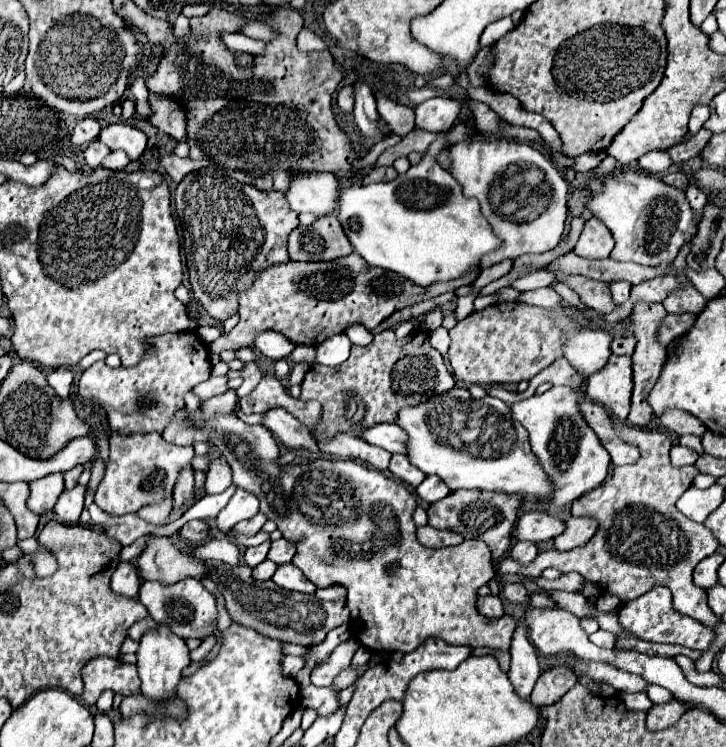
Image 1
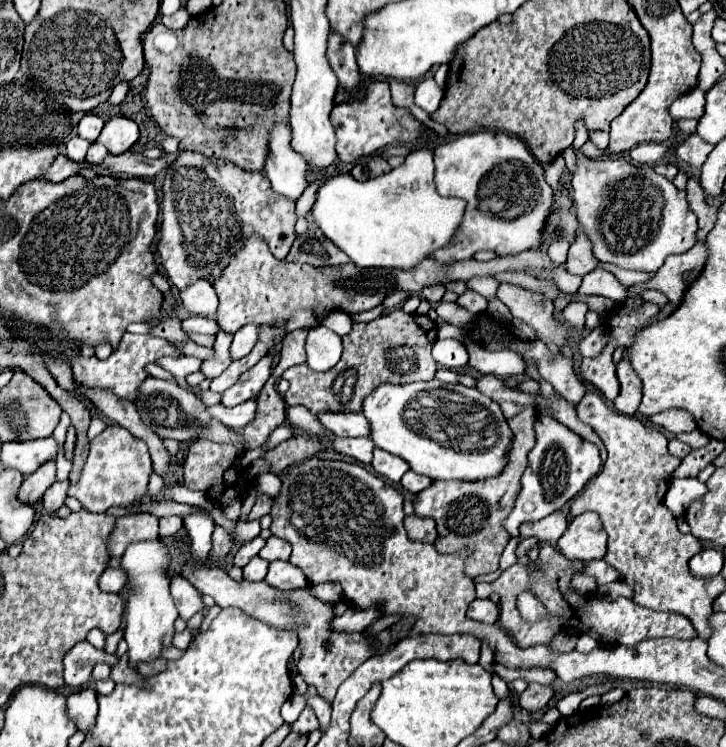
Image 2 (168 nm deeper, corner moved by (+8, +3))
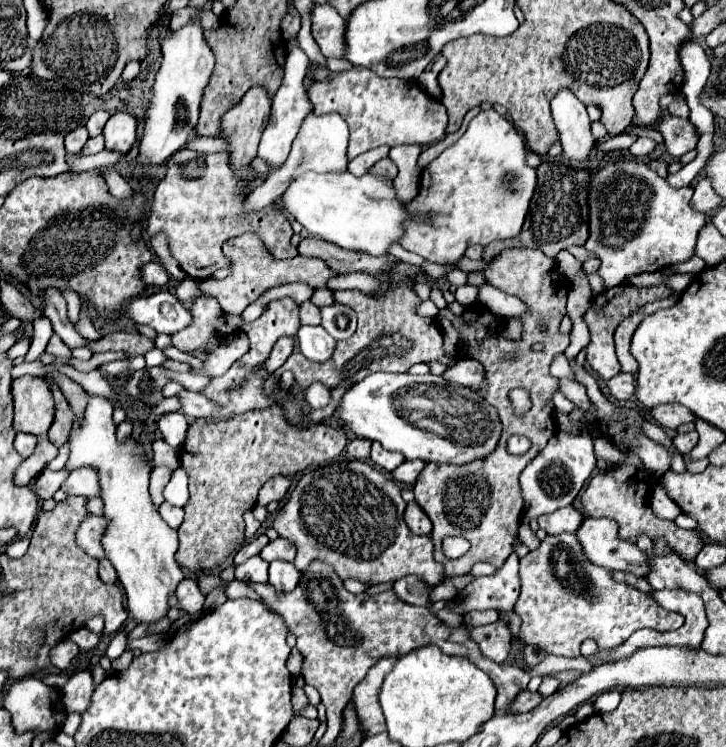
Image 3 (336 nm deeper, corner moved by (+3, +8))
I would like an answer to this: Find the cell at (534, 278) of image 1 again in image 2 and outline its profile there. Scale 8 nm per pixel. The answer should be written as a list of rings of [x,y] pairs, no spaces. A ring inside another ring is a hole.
[[[486,276],[486,278],[470,278],[470,280],[466,280],[466,286],[476,290],[478,294],[482,294],[484,298],[494,298],[500,282],[490,278],[490,276]]]

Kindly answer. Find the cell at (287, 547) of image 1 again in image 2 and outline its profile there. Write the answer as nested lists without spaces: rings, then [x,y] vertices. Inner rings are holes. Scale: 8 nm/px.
[[[270,536],[266,540],[266,546],[260,550],[258,554],[260,558],[268,560],[268,562],[274,562],[274,560],[288,560],[290,558],[290,546],[286,540],[280,540],[276,536]]]

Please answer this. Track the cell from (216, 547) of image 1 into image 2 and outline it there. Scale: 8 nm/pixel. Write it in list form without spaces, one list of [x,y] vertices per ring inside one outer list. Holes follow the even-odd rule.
[[[130,514],[118,518],[108,538],[108,556],[118,558],[124,554],[128,544],[158,538],[158,521],[152,514]]]

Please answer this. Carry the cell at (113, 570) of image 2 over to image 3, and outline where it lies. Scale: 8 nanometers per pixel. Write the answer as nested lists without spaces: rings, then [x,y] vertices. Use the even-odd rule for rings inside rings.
[[[105,559],[99,561],[99,577],[103,583],[117,583],[117,571],[113,569],[113,565]]]

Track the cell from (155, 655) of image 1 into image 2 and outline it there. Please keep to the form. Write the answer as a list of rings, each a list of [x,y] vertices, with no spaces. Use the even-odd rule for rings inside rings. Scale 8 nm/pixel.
[[[144,540],[132,542],[122,554],[120,568],[128,576],[128,596],[124,606],[124,640],[128,642],[130,662],[152,662],[160,656],[162,648],[172,646],[174,620],[178,618],[178,610],[170,596],[170,578],[168,578],[170,554],[168,546],[162,540]]]

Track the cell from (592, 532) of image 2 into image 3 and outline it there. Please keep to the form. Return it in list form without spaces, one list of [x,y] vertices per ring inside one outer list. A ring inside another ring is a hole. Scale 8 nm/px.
[[[585,517],[575,535],[589,561],[607,569],[629,571],[637,577],[645,571],[645,555],[635,543],[627,543],[617,537],[617,523],[613,519]]]

